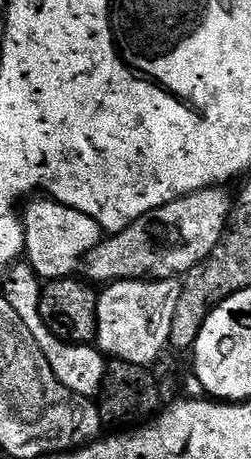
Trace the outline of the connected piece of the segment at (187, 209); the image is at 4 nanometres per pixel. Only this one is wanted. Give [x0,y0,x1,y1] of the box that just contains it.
[83,187,235,285]

